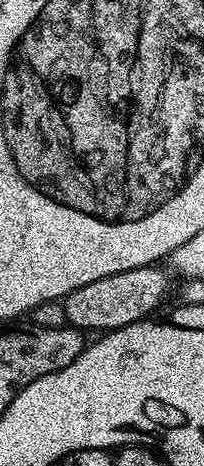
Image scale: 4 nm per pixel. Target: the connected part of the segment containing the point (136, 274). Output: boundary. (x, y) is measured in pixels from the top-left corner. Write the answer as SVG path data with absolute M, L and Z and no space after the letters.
M157 265L131 269L115 273L111 277L99 277L99 281L91 281L91 285L75 289L63 300L67 309L68 326L76 327L82 333L104 333L119 329L123 325L131 325L140 319L150 318L156 312L153 310L164 301L165 294L169 291L170 272L160 271L161 269Z

